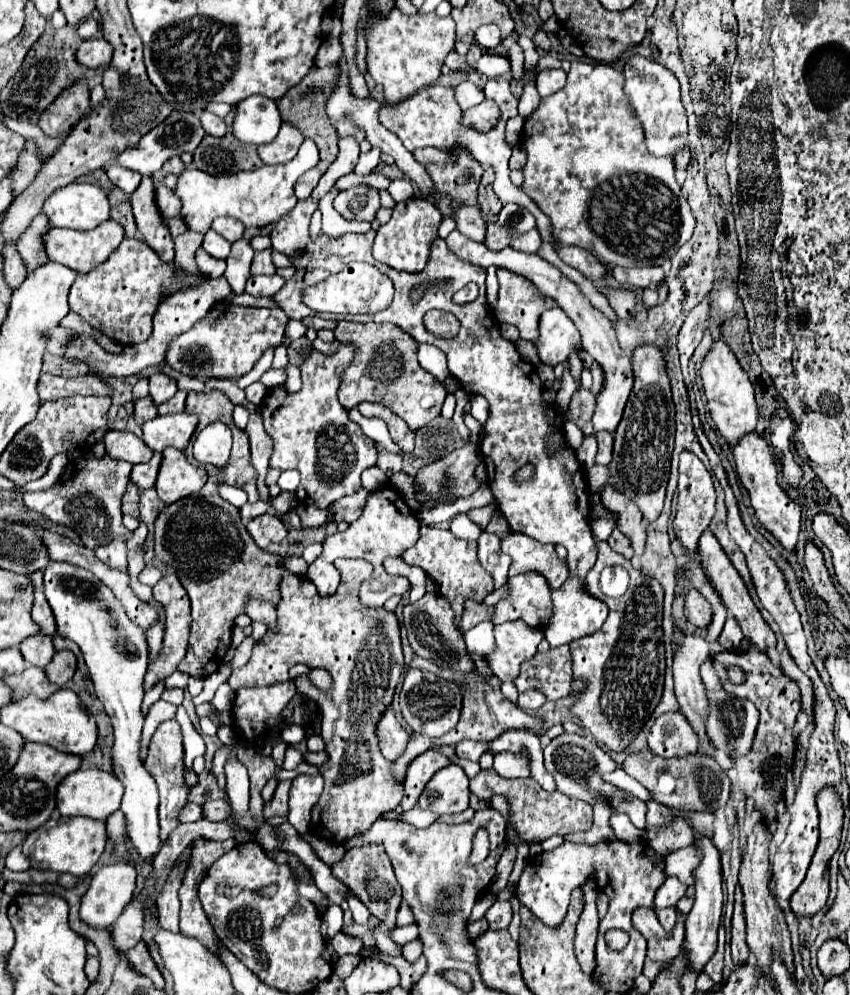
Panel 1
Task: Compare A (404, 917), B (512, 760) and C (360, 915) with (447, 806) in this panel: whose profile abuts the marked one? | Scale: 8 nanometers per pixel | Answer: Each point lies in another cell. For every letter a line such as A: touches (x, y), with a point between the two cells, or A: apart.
A: apart
B: apart
C: apart

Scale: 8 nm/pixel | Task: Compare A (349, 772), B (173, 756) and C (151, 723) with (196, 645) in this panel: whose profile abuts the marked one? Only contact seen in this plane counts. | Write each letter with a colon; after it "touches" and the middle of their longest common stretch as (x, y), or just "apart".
A: touches (279, 600)
B: apart
C: apart

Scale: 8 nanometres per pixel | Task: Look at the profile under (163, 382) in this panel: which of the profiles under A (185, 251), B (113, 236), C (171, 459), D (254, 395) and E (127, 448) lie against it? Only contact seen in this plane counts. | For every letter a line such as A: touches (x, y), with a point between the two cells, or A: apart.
A: apart
B: apart
C: apart
D: apart
E: apart

